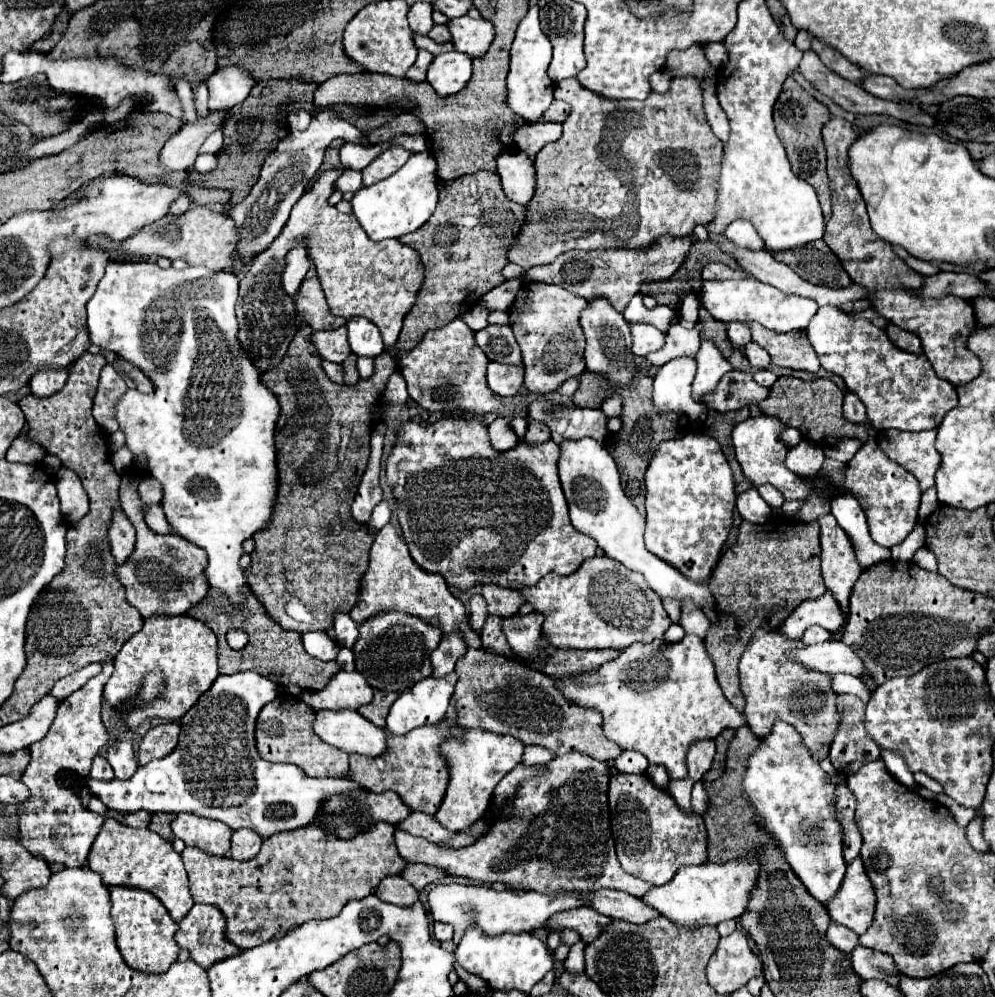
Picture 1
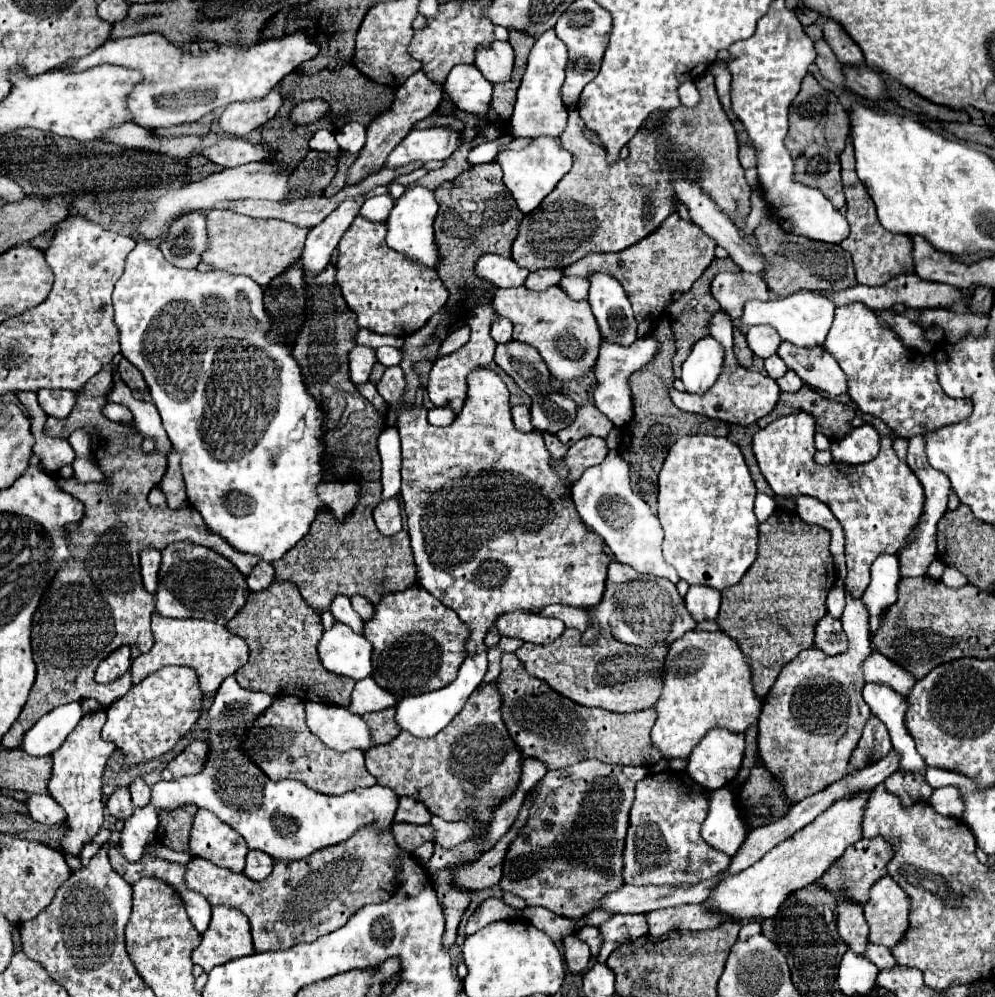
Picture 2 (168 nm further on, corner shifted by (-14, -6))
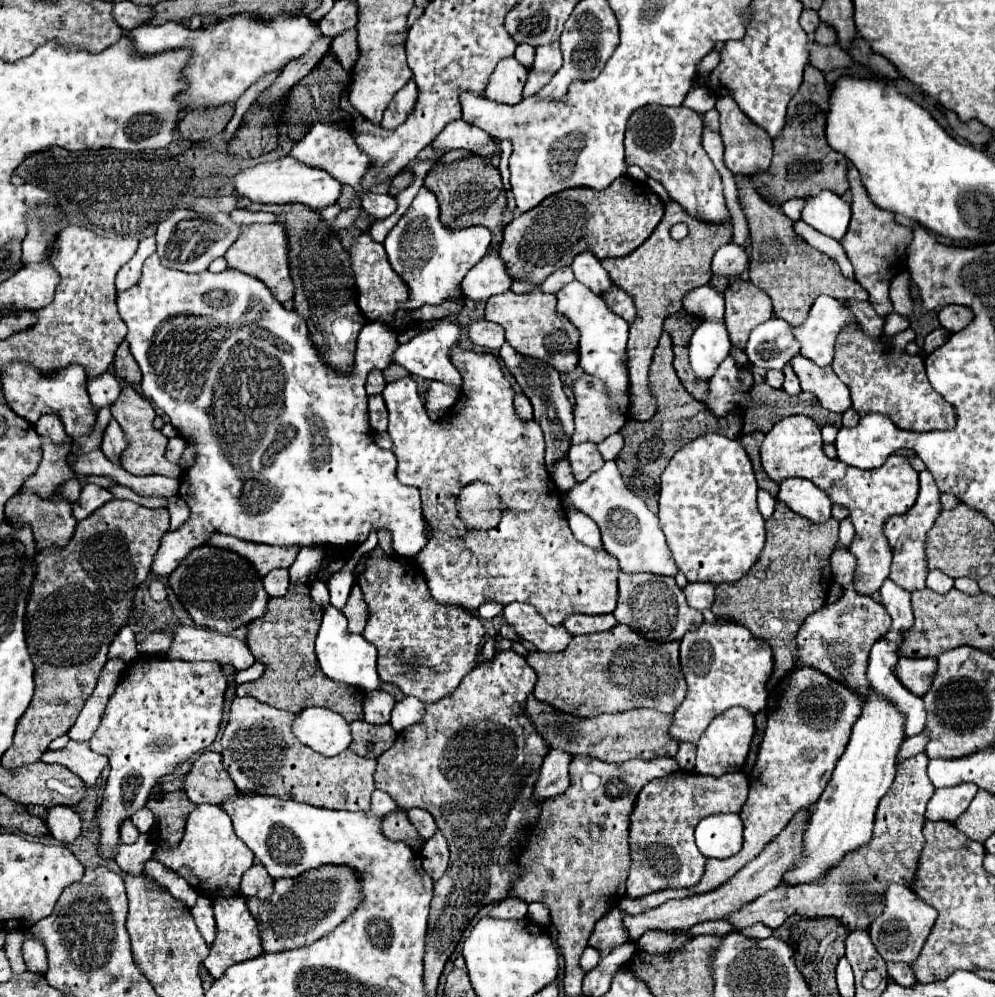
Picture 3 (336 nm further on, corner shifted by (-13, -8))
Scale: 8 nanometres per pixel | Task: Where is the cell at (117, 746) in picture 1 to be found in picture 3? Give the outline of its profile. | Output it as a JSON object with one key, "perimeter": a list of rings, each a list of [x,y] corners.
{"perimeter":[[[144,806],[144,808],[140,808],[140,810],[134,812],[132,822],[134,822],[134,826],[136,826],[140,832],[148,832],[150,826],[154,824],[154,814]]]}

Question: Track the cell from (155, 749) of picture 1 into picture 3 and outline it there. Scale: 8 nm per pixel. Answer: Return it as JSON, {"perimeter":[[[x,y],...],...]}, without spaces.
{"perimeter":[[[202,752],[188,774],[184,774],[184,792],[194,804],[220,804],[226,796],[236,794],[236,786],[222,768],[222,758],[216,752]]]}

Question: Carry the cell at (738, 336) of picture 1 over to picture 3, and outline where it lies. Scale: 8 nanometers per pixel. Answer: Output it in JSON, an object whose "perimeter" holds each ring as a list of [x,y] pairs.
{"perimeter":[[[770,318],[750,332],[744,352],[752,366],[782,370],[790,362],[790,356],[798,354],[798,342],[790,336],[790,324]]]}

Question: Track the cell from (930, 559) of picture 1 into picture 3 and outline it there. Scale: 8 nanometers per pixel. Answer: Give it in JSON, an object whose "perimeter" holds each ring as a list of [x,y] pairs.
{"perimeter":[[[956,578],[954,580],[954,588],[960,590],[960,592],[966,592],[966,594],[978,594],[978,584],[970,578]]]}

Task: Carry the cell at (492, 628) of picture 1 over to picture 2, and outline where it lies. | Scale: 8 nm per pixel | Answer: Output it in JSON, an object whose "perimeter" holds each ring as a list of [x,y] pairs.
{"perimeter":[[[567,628],[553,644],[523,644],[515,656],[523,662],[531,676],[547,682],[555,692],[577,704],[605,708],[611,712],[637,712],[655,706],[655,700],[661,698],[667,650],[667,646],[627,646],[611,638],[611,634],[599,634],[595,644],[585,646],[581,642],[581,632]]]}

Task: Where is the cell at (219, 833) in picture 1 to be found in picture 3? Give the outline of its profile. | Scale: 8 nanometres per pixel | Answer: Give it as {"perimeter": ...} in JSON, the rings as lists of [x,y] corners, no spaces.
{"perimeter":[[[198,804],[196,810],[192,810],[188,816],[186,832],[180,844],[164,852],[162,848],[158,848],[154,852],[154,858],[158,858],[176,874],[180,874],[194,890],[208,896],[210,900],[240,894],[240,878],[254,864],[254,854],[234,834],[230,816],[214,804]]]}

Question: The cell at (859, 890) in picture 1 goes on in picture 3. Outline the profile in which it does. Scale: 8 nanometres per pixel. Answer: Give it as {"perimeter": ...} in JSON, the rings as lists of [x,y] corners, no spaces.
{"perimeter":[[[890,884],[886,890],[886,896],[884,896],[884,912],[870,924],[868,932],[872,936],[872,942],[878,950],[878,954],[884,960],[910,964],[918,958],[926,936],[930,934],[930,926],[934,926],[934,920],[936,920],[934,908],[930,908],[928,904],[918,900],[918,896],[914,896],[908,886]]]}

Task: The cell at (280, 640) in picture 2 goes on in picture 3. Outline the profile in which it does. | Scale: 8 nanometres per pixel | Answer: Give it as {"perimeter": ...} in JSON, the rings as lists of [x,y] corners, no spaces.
{"perimeter":[[[290,584],[286,596],[270,598],[266,614],[246,626],[246,644],[252,656],[266,666],[264,674],[254,682],[238,684],[236,696],[252,696],[260,702],[274,704],[274,708],[290,710],[294,714],[308,706],[320,706],[342,714],[348,722],[360,720],[364,716],[364,692],[356,686],[330,680],[322,674],[318,666],[314,654],[314,640],[322,622],[322,612],[324,610],[310,598],[308,584]]]}

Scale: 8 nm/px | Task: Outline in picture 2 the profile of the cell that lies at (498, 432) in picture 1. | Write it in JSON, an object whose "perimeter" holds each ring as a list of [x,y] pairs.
{"perimeter":[[[513,406],[513,422],[517,426],[517,430],[523,432],[531,432],[531,414],[529,414],[529,406]]]}

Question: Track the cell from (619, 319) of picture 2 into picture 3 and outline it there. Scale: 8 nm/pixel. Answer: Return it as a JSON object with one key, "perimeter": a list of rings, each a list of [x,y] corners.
{"perimeter":[[[590,252],[578,254],[572,262],[572,270],[574,270],[576,280],[588,286],[598,296],[604,296],[612,286],[610,274],[600,266],[600,260]]]}

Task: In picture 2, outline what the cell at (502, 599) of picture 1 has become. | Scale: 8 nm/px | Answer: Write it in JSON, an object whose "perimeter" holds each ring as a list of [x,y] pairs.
{"perimeter":[[[553,604],[553,606],[543,608],[539,614],[559,618],[565,622],[567,628],[577,628],[579,632],[587,630],[587,626],[589,626],[589,612],[585,612],[585,608],[571,608],[571,606],[563,606],[563,604]]]}

